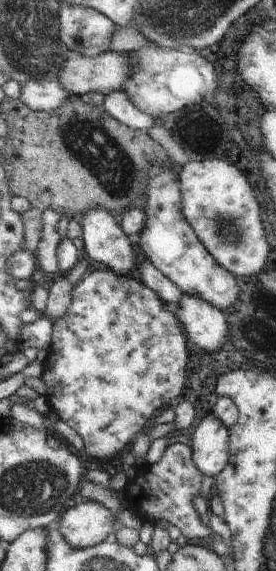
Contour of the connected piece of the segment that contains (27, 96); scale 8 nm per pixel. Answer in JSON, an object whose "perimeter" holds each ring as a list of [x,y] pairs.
{"perimeter":[[[49,79],[28,80],[20,92],[19,100],[35,112],[56,109],[70,95],[57,81]]]}

